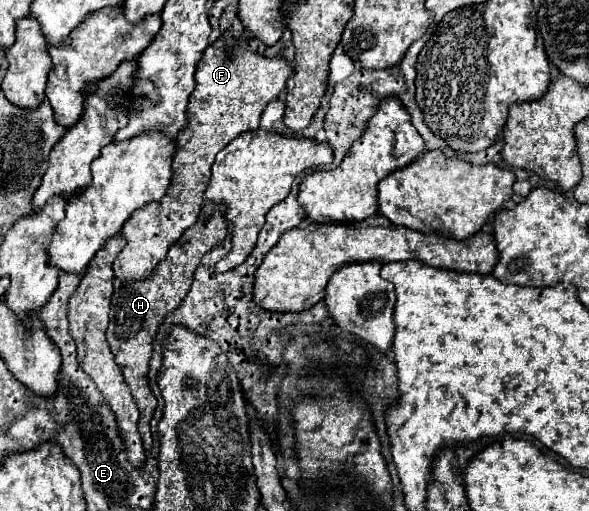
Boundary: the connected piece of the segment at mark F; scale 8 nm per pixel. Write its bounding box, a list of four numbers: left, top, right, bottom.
[114,28,292,280]

